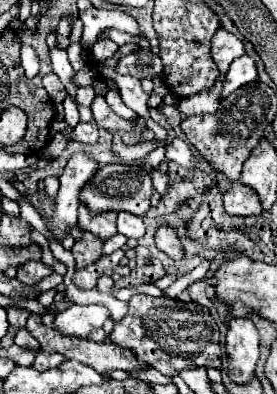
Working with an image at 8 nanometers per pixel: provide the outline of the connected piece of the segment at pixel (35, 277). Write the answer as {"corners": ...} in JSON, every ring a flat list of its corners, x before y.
{"corners":[[29,260,17,268,17,280,21,282,41,282,51,274,53,274,53,268,47,266,43,260]]}

